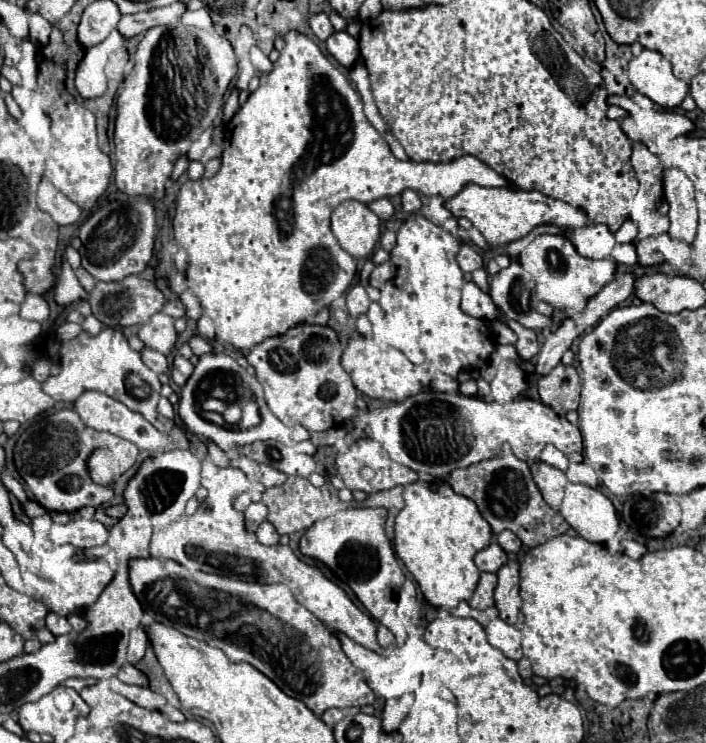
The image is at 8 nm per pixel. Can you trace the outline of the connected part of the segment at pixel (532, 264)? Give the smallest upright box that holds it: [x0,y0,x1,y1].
[518,234,616,316]

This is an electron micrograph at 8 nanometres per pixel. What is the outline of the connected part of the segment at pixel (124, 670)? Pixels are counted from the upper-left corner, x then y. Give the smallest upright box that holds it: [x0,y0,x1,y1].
[116,664,148,686]

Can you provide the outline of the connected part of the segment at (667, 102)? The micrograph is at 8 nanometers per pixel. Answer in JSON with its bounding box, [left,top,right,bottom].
[628,50,688,108]

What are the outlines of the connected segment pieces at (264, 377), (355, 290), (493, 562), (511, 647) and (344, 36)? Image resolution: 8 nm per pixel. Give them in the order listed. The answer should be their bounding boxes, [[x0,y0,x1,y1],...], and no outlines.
[[248,324,357,432],[346,284,370,316],[474,540,508,572],[486,618,522,660],[326,32,358,68]]

